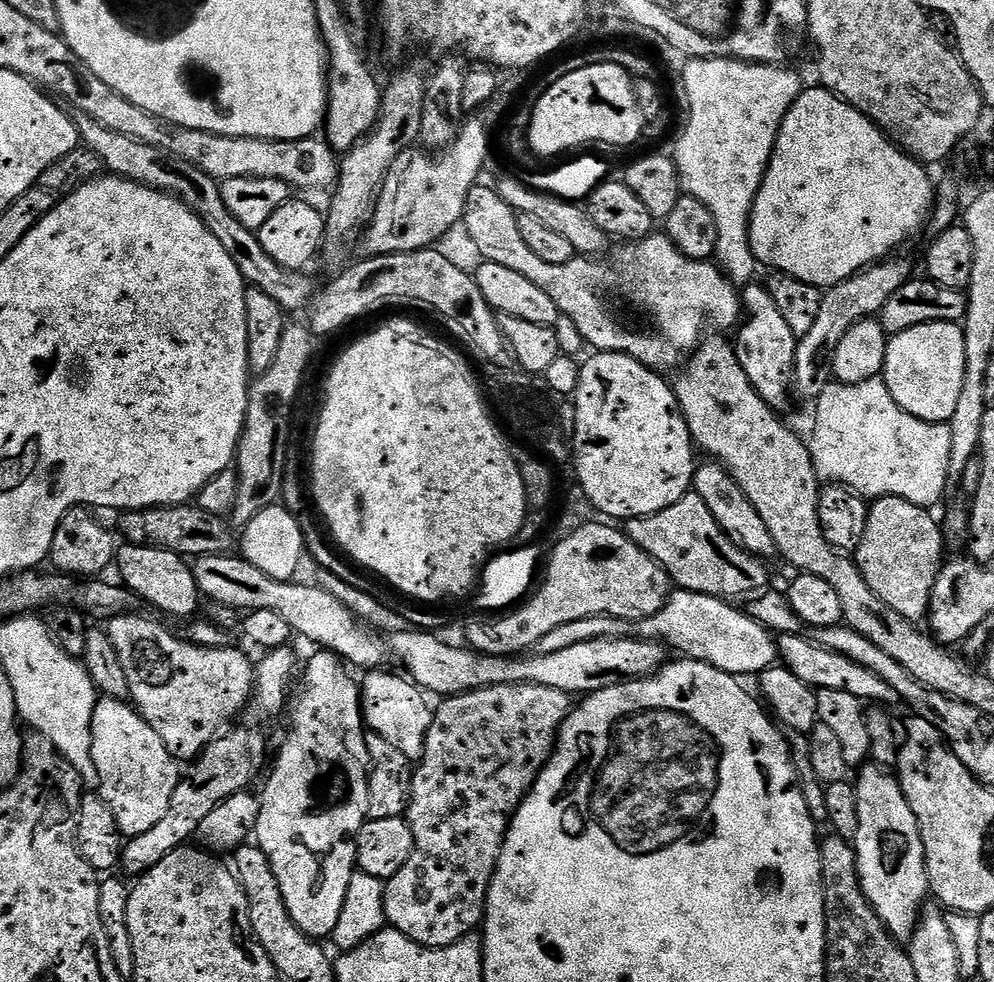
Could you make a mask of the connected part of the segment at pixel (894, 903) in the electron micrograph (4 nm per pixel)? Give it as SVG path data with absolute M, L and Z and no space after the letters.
M875 762L868 765L860 772L860 777L854 780L858 794L858 834L854 841L856 849L856 869L860 875L860 885L866 898L882 922L888 928L888 933L901 942L908 942L920 923L920 917L926 908L924 899L929 899L928 871L924 861L924 843L918 826L918 818L914 810L910 810L910 802L902 790L899 779L892 776L887 767Z

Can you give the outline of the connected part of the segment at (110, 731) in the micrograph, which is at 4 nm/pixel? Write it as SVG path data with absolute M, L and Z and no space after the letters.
M112 697L97 699L91 719L91 753L98 770L98 794L114 814L123 837L144 834L163 819L170 808L182 770L162 738L133 705Z

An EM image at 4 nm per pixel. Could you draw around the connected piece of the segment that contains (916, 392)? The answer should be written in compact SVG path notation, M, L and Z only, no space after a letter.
M955 323L915 324L910 330L895 333L888 342L882 379L904 410L922 421L949 423L956 412L965 376L965 338Z

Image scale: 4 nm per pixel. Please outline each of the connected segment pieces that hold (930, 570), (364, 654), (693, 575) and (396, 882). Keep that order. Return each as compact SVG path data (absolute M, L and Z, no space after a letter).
M881 496L871 501L866 522L866 534L862 534L862 542L854 553L856 564L860 568L862 578L898 614L902 614L907 620L920 622L927 617L928 608L932 605L932 591L936 585L936 579L941 568L946 563L944 546L946 547L946 535L939 519L932 517L933 513L927 508L918 506L914 502L906 502L906 498L897 496Z
M239 555L202 556L191 565L196 585L200 588L201 597L208 596L215 605L239 610L241 613L258 610L274 610L285 622L290 622L293 633L297 637L305 636L310 643L321 649L336 653L341 661L353 664L363 670L376 670L381 667L386 656L386 644L373 629L365 626L361 620L334 594L317 588L311 582L296 585L292 580L270 578L270 574L262 574L258 566L250 566Z
M689 490L674 506L666 506L666 510L658 510L658 514L649 516L635 516L627 521L626 531L628 537L636 543L650 558L654 558L657 564L661 564L668 572L669 581L677 589L685 592L701 592L702 594L721 598L730 596L748 596L767 589L768 568L763 559L752 556L746 550L739 548L737 544L722 530L718 524L718 518L710 514L710 506L702 502L702 498L695 490Z
M406 862L406 866L402 866L402 870L398 870L398 874L391 876L384 885L385 921L391 927L397 928L402 934L406 934L422 946L427 948L449 948L452 945L450 941L432 940L432 936L436 936L436 932L438 932L438 922L450 918L450 906L458 906L458 894L452 892L452 896L450 896L450 880L448 878L440 878L440 874L428 872L428 870L412 870L407 866L410 866L410 862Z

